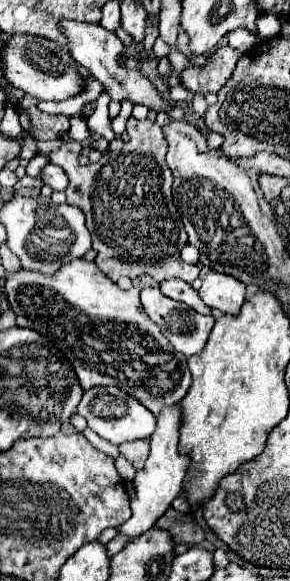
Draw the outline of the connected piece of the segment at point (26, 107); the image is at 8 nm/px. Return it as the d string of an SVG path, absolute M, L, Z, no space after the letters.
M23 97L19 101L19 121L27 133L41 141L61 139L69 129L69 119L65 115L47 115L39 111L31 97Z

